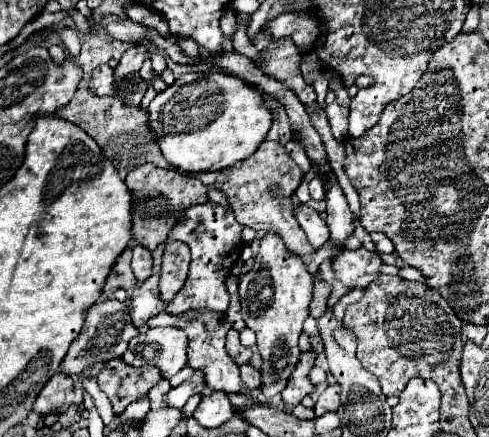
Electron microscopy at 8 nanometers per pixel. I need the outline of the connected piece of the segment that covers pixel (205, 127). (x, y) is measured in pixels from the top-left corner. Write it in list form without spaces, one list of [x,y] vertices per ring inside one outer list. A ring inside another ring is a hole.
[[[187,73],[187,75],[181,75],[171,87],[167,87],[163,93],[157,93],[157,97],[151,101],[149,109],[149,121],[151,121],[151,129],[155,131],[155,135],[159,137],[159,147],[165,155],[165,159],[175,165],[177,169],[183,169],[183,171],[191,171],[191,173],[199,173],[199,171],[221,171],[221,169],[227,169],[231,165],[235,165],[237,161],[243,161],[247,157],[251,157],[251,153],[257,151],[257,147],[263,143],[263,139],[267,137],[269,129],[271,129],[271,121],[273,121],[273,115],[271,115],[271,109],[265,105],[263,97],[251,87],[247,85],[245,81],[241,81],[239,77],[233,77],[233,75],[225,75],[225,73],[209,73],[209,77],[205,75],[197,75],[197,73]],[[205,87],[215,87],[215,93],[209,93]]]

